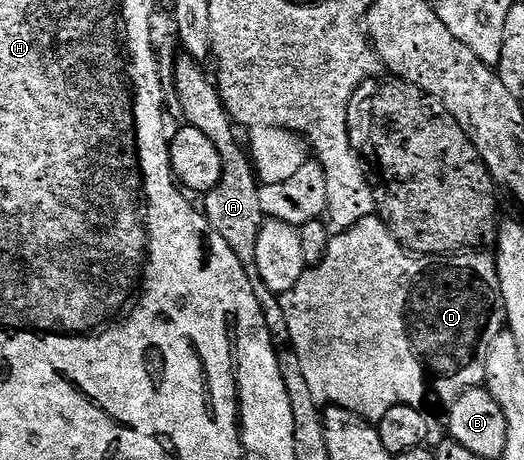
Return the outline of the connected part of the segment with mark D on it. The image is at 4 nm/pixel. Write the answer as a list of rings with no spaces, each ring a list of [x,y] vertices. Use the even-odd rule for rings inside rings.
[[[373,215],[354,223],[354,227],[337,232],[328,242],[326,259],[322,263],[305,268],[302,279],[294,283],[288,293],[280,297],[280,306],[288,328],[288,343],[298,355],[298,367],[302,367],[302,376],[310,387],[310,395],[321,406],[354,411],[362,419],[379,423],[382,415],[390,407],[409,405],[415,409],[424,409],[428,405],[451,407],[468,389],[475,389],[485,384],[486,355],[499,333],[505,332],[504,300],[502,287],[498,279],[496,262],[484,251],[469,251],[455,255],[440,255],[433,259],[428,255],[413,255],[396,241],[386,222],[378,215]]]

